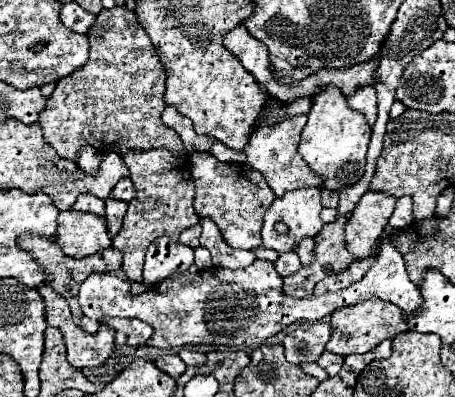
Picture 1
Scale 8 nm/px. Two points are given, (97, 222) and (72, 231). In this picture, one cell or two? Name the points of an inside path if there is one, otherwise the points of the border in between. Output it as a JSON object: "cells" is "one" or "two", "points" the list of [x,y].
{"cells":"one","points":[[84,225]]}

